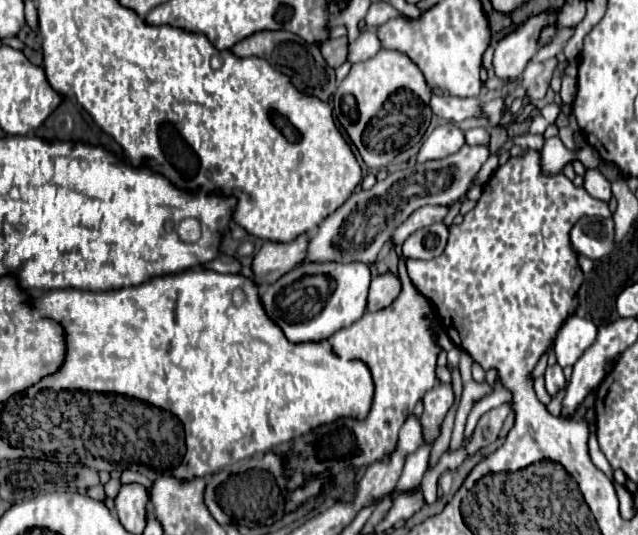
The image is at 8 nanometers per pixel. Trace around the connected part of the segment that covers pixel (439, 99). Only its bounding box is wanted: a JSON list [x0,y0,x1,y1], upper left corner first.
[430,93,480,121]

